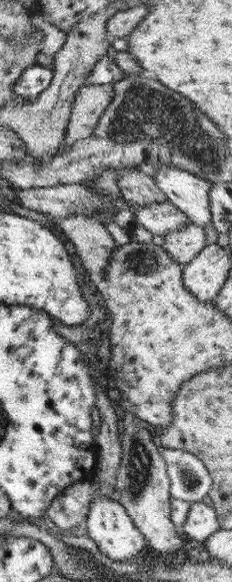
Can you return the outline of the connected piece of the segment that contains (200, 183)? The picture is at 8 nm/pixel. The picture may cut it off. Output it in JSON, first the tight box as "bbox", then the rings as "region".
{"bbox":[153,166,212,228],"region":[[[159,166],[154,171],[153,183],[166,201],[181,210],[193,225],[208,228],[211,224],[208,193],[212,183],[174,166]]]}

